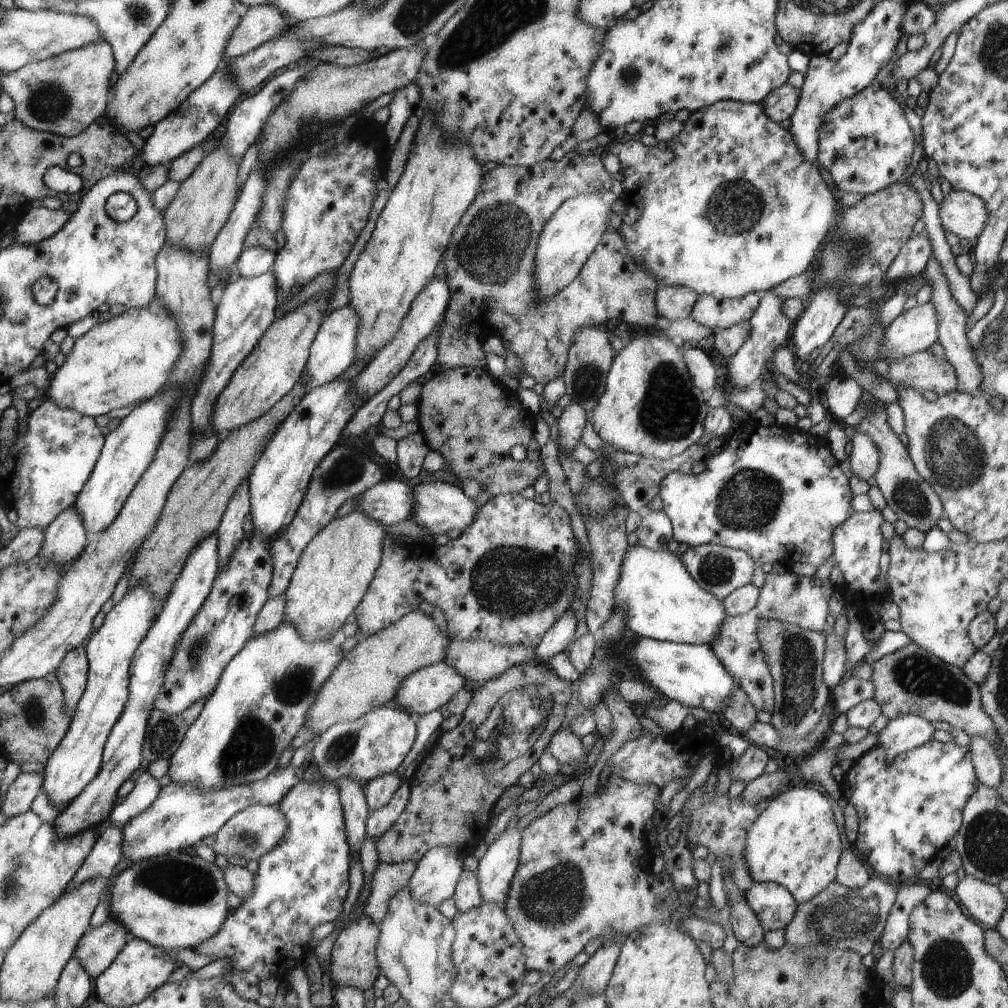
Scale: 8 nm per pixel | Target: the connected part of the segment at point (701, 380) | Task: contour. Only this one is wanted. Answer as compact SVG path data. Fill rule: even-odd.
M690 347L690 349L682 349L682 356L686 361L686 370L693 379L693 383L702 390L714 390L716 382L718 382L718 374L714 368L714 362L710 360L710 356L706 352L702 352L700 348Z

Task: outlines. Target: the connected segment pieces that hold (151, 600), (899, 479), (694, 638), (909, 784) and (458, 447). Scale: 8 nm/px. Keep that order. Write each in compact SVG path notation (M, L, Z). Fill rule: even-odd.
M142 582L131 585L122 600L106 614L102 626L94 632L89 643L85 644L89 659L88 683L85 685L85 694L82 695L80 702L77 704L68 734L62 739L61 746L50 755L48 766L45 767L43 773L44 783L42 784L41 793L45 794L50 804L58 810L63 811L68 803L72 803L81 794L82 790L96 778L102 764L103 748L110 730L118 722L118 718L122 716L125 704L128 702L129 668L132 657L140 642L144 640L148 630L153 626L166 600L167 598L154 598L154 594L146 590L146 586Z
M876 403L876 410L870 412L862 422L858 422L855 430L868 434L878 447L879 464L874 475L876 486L884 495L888 508L893 510L898 519L904 520L909 528L918 529L924 533L933 530L938 520L944 517L942 500L931 484L928 484L921 473L917 471L909 450L898 440L898 436L888 426L885 405Z
M640 544L626 550L614 602L614 609L626 606L626 626L632 632L642 638L674 643L710 645L728 617L723 600L703 589L676 554L648 550Z
M928 741L893 759L888 757L884 748L872 747L858 760L852 761L845 774L838 774L838 784L840 796L857 808L860 821L858 836L852 846L880 876L899 885L915 881L920 870L935 860L938 852L958 834L962 826L962 810L981 785L975 775L969 748L954 741Z
M470 367L443 368L434 374L434 378L422 384L417 407L420 414L417 420L419 430L422 431L429 448L442 454L443 470L454 474L461 482L466 479L476 480L491 497L495 497L506 493L518 494L545 474L544 464L540 460L542 443L534 440L534 432L530 430L534 414L510 390L504 390L500 384L496 384L488 372ZM515 444L525 446L525 459L515 461L512 458L510 448Z

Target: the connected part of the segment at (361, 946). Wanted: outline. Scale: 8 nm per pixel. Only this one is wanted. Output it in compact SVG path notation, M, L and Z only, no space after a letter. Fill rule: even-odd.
M364 913L350 921L348 928L340 931L332 946L329 964L333 987L353 986L360 992L371 989L370 986L374 984L374 980L380 974L377 961L378 934L381 934L378 932L378 926L368 916L364 916Z

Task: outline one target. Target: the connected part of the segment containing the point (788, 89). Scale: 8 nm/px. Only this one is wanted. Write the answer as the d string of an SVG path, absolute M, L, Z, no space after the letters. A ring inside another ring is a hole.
M784 84L782 88L772 91L764 100L762 100L762 108L765 109L766 116L774 122L788 122L790 116L798 107L798 98L800 98L800 89L794 88L790 84Z

